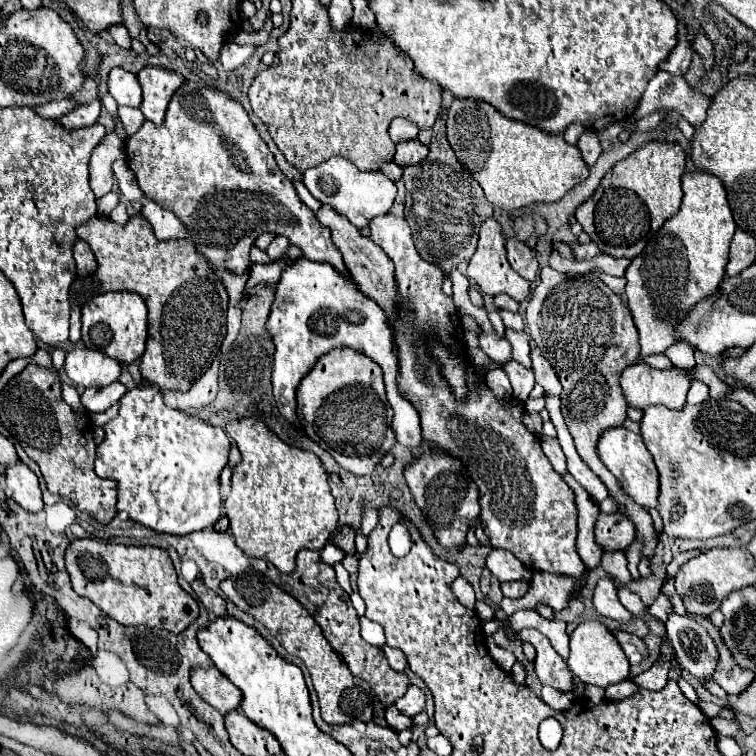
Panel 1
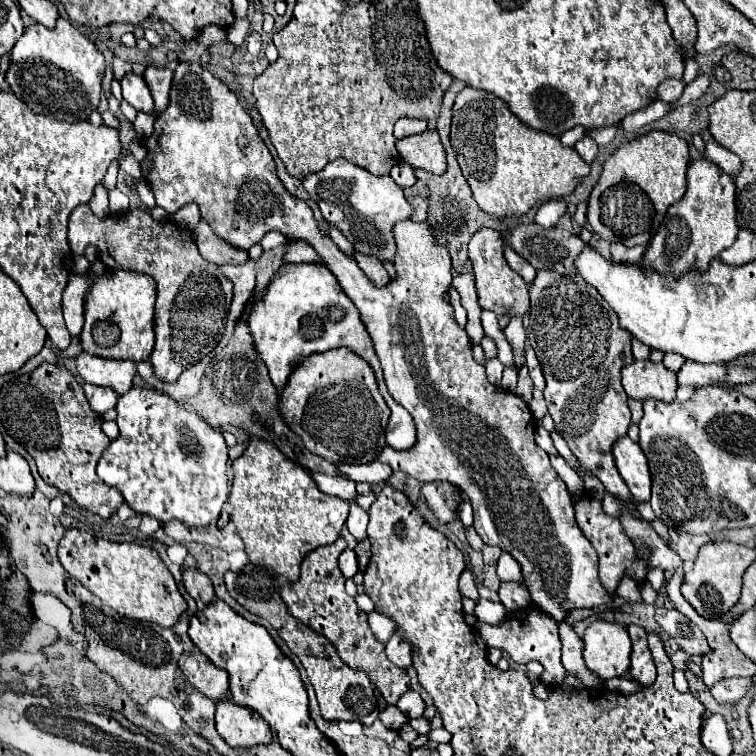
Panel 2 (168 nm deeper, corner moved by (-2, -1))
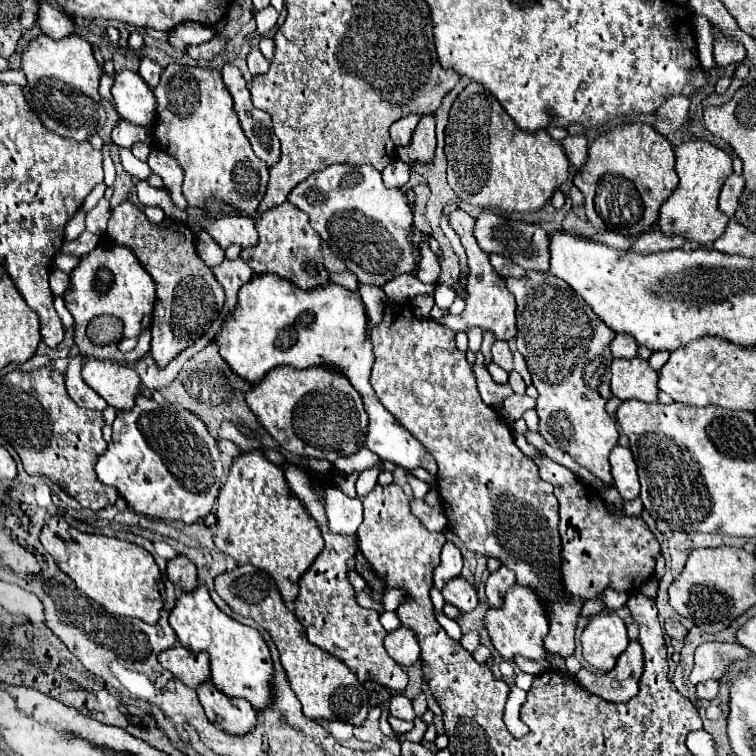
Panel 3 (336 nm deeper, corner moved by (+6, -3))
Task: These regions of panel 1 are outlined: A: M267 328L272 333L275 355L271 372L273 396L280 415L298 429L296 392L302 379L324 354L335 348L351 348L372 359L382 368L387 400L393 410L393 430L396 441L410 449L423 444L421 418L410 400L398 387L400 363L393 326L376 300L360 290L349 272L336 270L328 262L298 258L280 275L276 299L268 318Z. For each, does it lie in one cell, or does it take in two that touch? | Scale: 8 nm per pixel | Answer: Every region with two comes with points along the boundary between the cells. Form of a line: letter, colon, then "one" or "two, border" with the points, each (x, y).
A: one

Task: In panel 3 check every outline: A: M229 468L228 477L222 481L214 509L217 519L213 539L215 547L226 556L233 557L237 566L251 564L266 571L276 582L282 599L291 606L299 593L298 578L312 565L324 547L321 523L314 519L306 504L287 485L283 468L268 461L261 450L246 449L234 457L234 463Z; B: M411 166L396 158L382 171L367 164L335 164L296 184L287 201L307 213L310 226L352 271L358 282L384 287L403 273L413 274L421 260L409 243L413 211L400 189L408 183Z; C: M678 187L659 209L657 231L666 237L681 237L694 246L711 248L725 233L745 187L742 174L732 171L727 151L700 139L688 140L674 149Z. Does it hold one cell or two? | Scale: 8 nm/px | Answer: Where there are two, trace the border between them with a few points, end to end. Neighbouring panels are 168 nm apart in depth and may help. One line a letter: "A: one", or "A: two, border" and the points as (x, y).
A: one
B: two, border (381, 171), (382, 181), (388, 187), (399, 189)
C: two, border (733, 172), (724, 181), (717, 198), (719, 208), (730, 219)

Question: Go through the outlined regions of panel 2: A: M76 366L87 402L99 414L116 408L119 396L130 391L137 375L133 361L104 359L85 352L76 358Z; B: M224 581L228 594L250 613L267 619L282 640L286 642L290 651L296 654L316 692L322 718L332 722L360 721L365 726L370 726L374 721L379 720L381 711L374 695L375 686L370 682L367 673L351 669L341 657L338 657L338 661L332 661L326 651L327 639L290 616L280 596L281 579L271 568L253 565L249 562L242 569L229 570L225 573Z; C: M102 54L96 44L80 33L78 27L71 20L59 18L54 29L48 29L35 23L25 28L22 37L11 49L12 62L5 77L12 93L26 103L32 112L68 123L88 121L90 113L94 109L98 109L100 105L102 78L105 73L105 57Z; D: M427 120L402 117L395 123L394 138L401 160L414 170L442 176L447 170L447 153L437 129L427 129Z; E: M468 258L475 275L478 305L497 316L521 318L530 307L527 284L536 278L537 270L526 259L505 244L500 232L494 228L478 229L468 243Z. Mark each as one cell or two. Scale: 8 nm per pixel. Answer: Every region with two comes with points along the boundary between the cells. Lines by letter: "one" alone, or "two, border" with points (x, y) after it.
A: two, border (82, 383), (85, 381), (109, 387), (118, 396)
B: one
C: one
D: two, border (426, 130), (411, 135), (397, 140)
E: two, border (505, 244), (502, 252), (503, 259), (527, 283)

